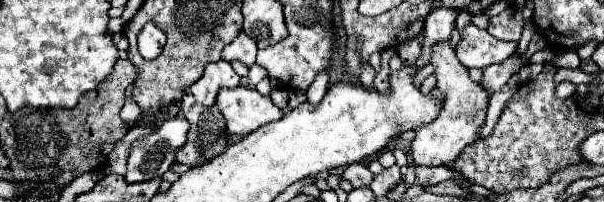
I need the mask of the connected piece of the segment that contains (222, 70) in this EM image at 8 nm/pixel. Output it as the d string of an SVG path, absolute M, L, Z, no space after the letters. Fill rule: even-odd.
M212 62L212 64L206 64L204 68L204 74L198 82L194 82L194 86L190 86L184 96L182 96L182 114L184 118L190 120L190 132L188 132L188 142L184 148L180 148L176 152L176 162L178 164L188 164L188 166L200 166L204 162L208 162L210 158L222 154L228 144L226 144L226 138L228 138L228 132L226 132L226 124L224 124L224 118L216 106L216 94L220 88L236 88L240 82L240 76L232 70L230 62Z

